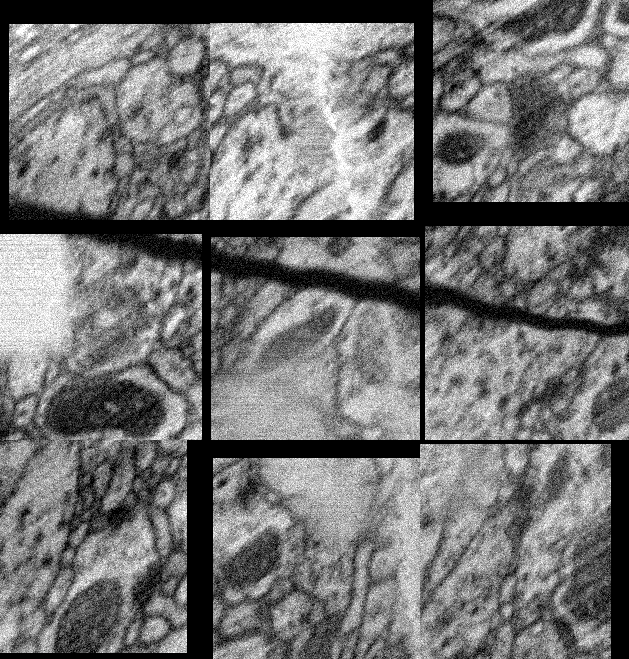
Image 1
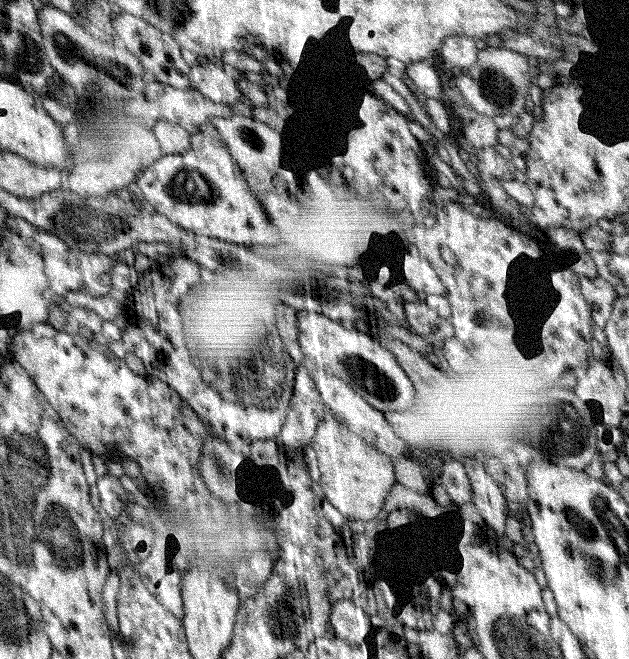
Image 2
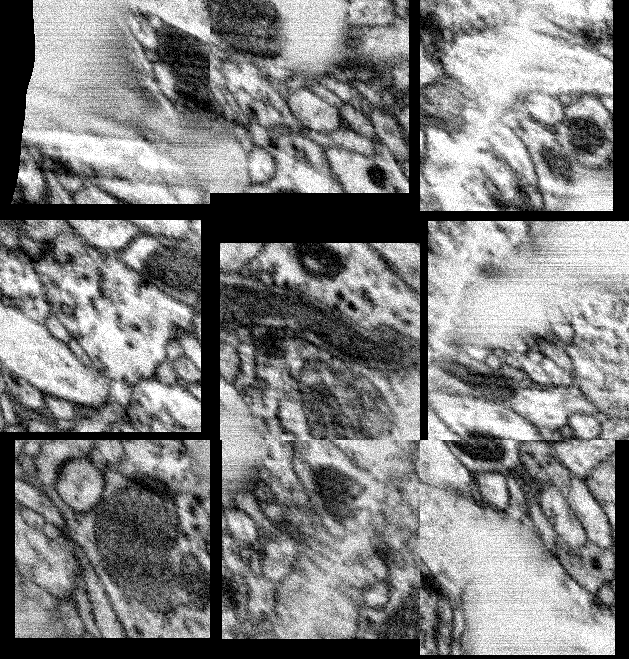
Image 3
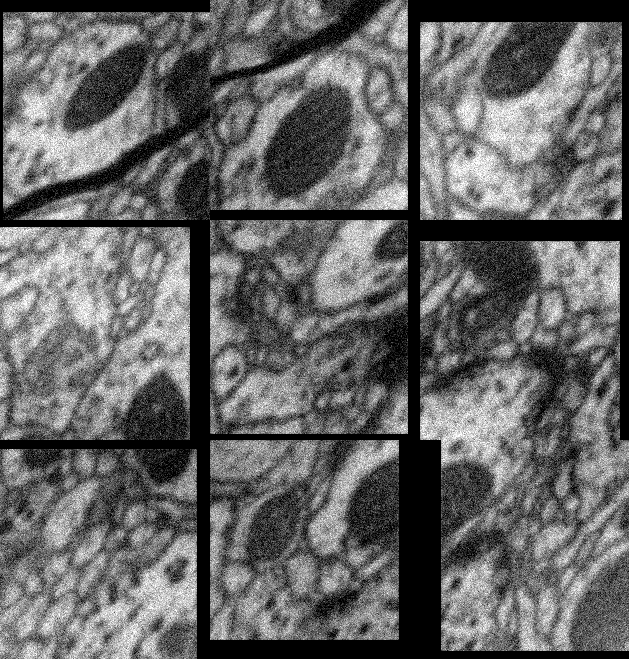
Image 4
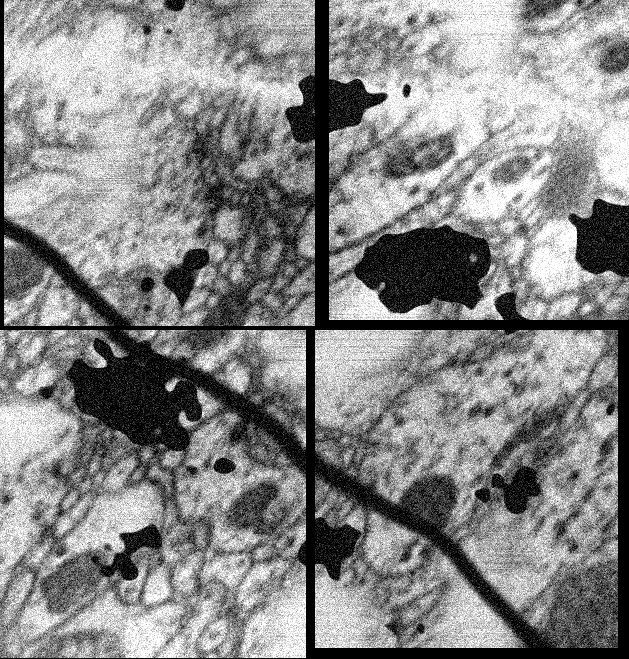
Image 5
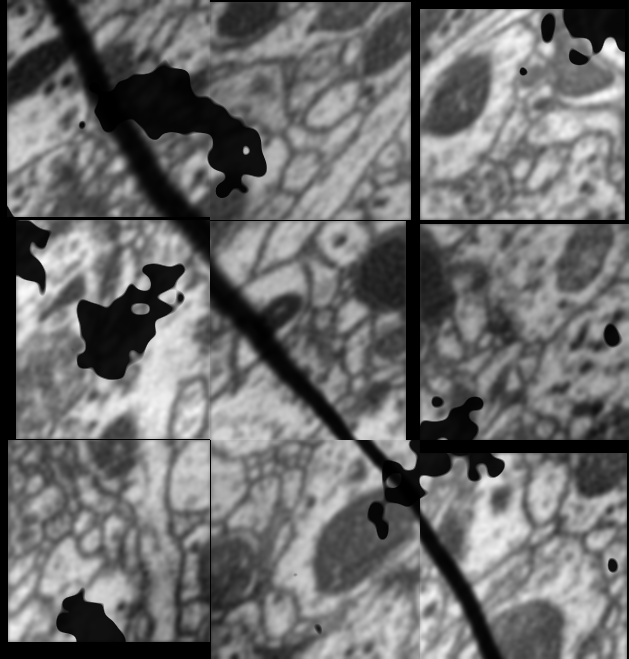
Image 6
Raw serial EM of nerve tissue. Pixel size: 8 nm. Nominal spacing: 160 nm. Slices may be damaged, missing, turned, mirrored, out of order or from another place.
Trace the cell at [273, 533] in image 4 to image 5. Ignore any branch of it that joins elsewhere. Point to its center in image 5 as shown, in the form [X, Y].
[218, 481]

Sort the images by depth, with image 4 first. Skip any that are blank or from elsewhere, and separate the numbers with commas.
4, 6, 5, 1, 2, 3

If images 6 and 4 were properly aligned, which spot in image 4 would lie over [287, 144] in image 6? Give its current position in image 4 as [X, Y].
[365, 65]

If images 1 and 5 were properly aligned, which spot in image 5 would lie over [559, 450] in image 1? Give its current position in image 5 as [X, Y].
[544, 506]

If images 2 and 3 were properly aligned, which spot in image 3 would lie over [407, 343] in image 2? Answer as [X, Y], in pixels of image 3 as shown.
[516, 406]

